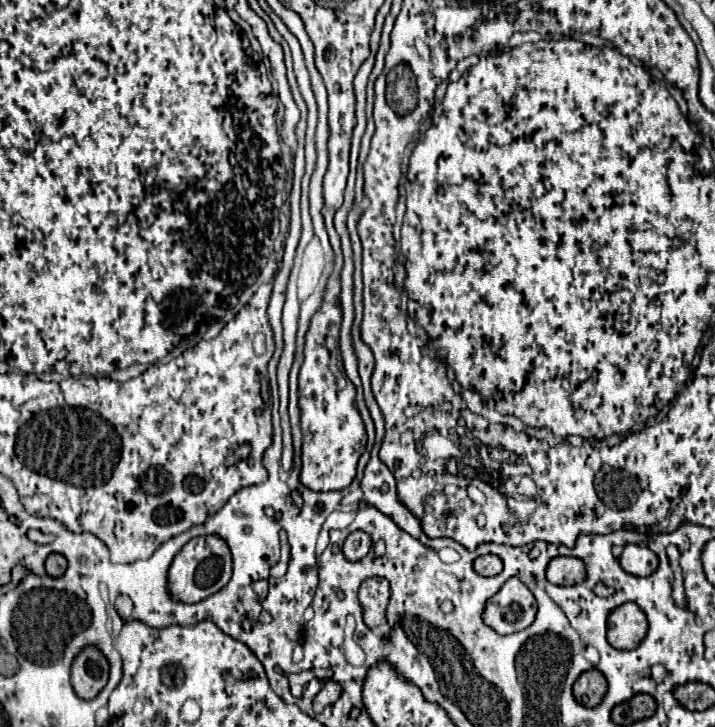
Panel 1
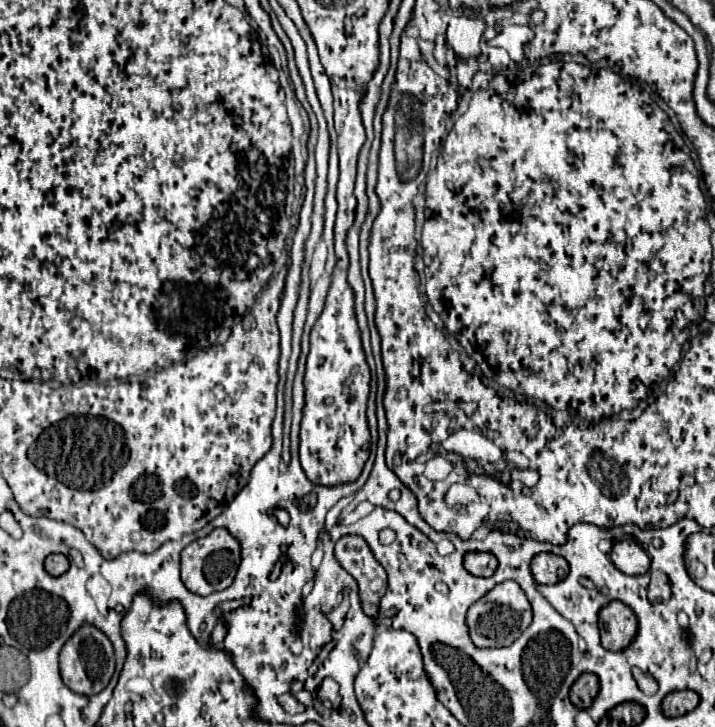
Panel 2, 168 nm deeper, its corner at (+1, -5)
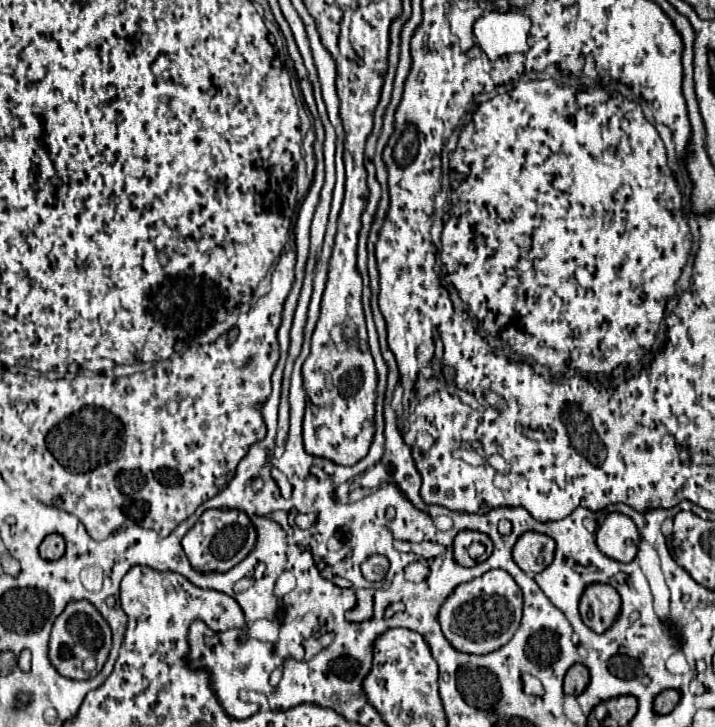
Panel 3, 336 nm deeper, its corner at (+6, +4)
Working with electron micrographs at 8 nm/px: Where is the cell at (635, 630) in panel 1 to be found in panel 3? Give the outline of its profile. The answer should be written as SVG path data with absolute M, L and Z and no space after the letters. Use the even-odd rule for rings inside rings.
M590 585L580 599L582 621L596 633L608 631L622 609L620 595L612 585Z

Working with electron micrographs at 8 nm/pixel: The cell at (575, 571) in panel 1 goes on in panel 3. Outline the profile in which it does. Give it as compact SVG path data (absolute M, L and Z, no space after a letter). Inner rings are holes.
M524 533L512 551L516 565L526 573L540 573L544 571L554 559L556 543L548 535L542 533Z

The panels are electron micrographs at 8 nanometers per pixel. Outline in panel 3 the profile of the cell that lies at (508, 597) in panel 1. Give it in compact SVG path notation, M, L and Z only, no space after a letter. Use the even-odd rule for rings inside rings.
M492 569L484 575L462 583L456 591L444 601L438 621L444 637L450 645L464 653L490 653L506 645L516 633L522 617L522 591L516 581L504 569Z

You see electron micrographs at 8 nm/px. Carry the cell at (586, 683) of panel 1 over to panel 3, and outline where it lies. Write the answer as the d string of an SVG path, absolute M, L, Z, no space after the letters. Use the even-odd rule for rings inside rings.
M576 663L568 669L568 673L564 677L564 693L566 695L580 695L588 683L590 683L590 671L584 665Z

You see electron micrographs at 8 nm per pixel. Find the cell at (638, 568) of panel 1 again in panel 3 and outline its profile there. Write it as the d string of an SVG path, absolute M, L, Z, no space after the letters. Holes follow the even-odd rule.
M608 513L596 531L598 549L610 559L630 563L636 557L640 533L630 517L622 513Z

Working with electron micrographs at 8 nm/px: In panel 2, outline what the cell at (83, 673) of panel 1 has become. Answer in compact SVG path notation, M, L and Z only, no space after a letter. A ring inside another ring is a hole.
M83 624L61 648L59 652L59 668L61 668L61 678L67 688L71 688L77 694L99 694L107 682L113 676L115 670L115 652L111 640L95 626Z

